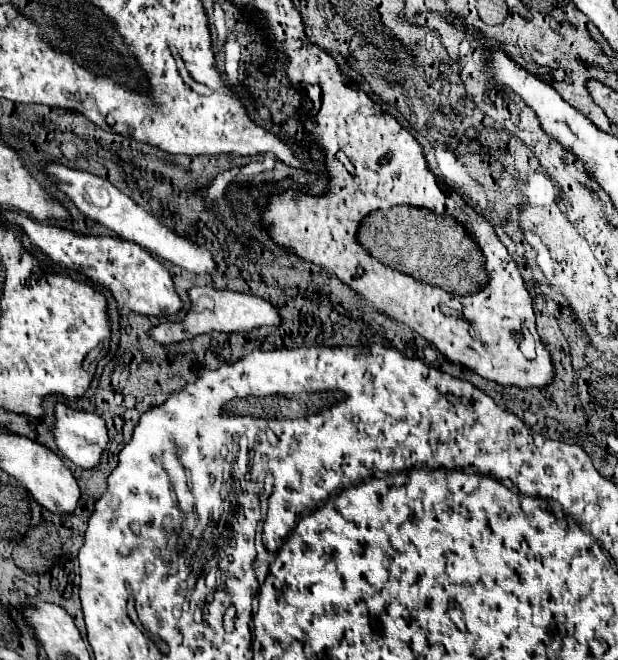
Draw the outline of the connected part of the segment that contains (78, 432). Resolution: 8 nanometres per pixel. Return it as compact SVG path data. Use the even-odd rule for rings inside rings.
M64 403L56 405L54 435L60 453L82 469L96 467L108 445L108 431L102 417L70 409Z

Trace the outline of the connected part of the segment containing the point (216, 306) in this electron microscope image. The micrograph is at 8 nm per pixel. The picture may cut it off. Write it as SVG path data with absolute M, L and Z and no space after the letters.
M194 287L188 293L190 293L192 309L188 311L186 319L182 323L162 323L162 325L154 327L152 329L154 341L158 341L162 345L170 345L170 343L192 339L196 335L210 333L210 331L244 333L250 329L258 329L262 325L270 325L270 327L282 325L282 319L278 315L276 307L262 297L248 295L248 293L234 293L234 291L218 291L214 287Z

